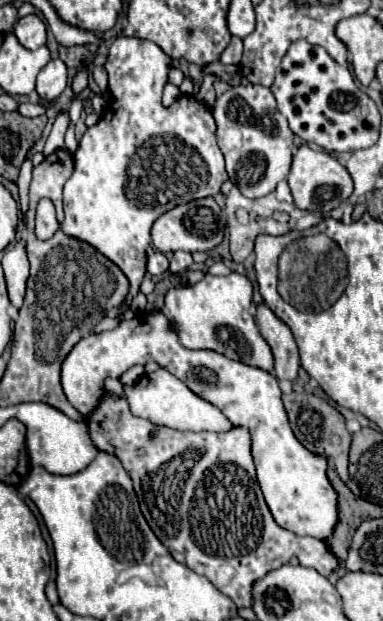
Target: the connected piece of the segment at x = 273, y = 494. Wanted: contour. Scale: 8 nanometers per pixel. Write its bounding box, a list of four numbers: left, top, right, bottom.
[61,313,337,541]

